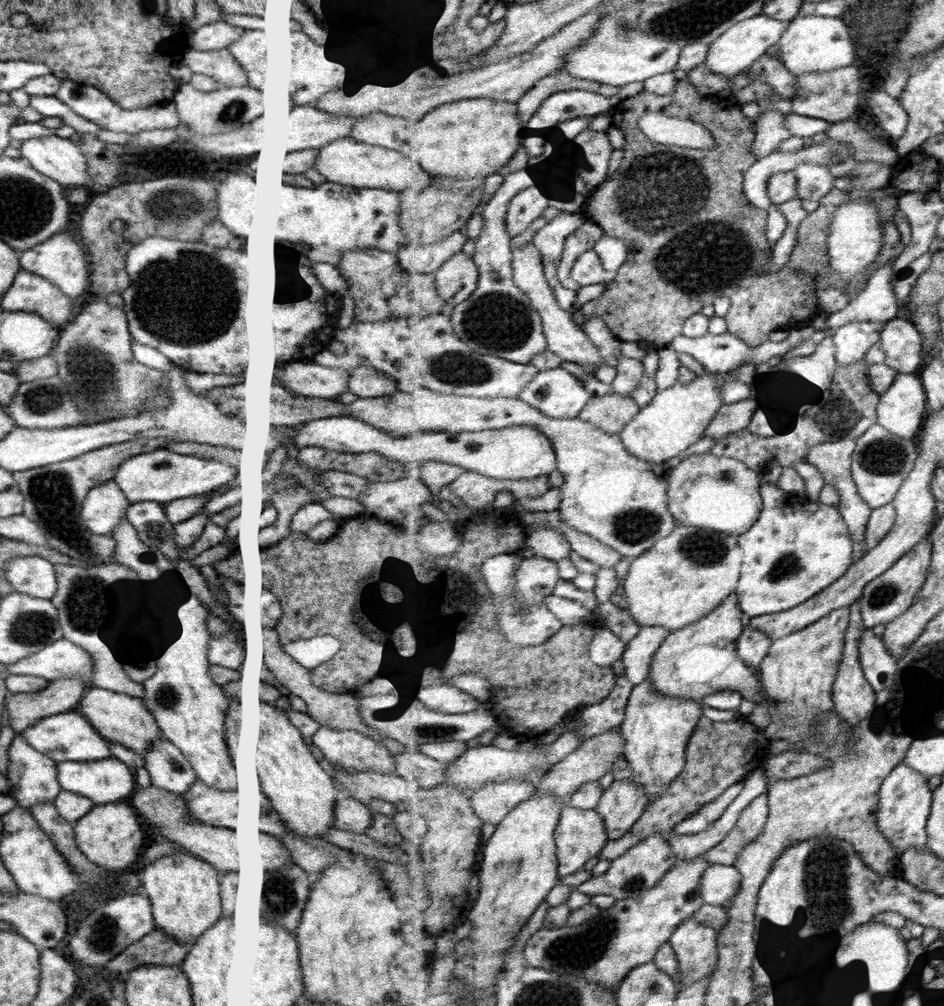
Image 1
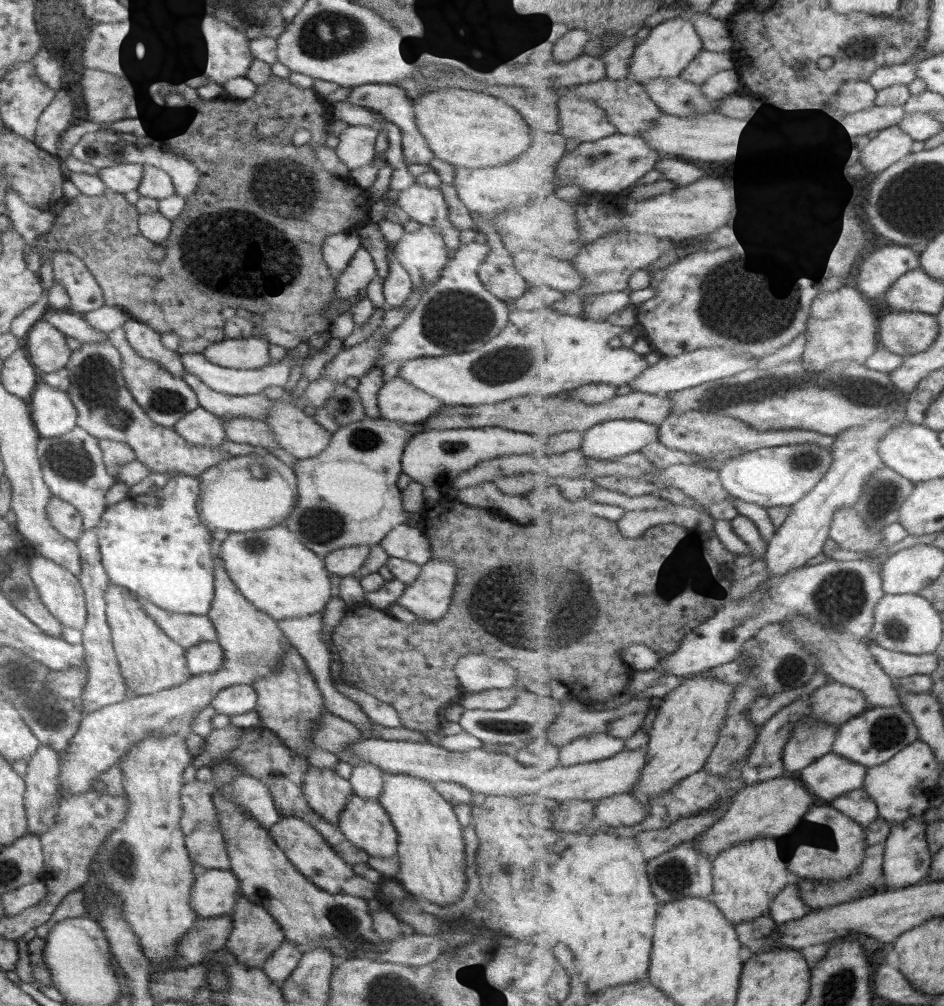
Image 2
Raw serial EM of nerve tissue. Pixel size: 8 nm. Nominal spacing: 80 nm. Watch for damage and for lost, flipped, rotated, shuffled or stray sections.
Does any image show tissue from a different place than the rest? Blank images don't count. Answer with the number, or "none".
none

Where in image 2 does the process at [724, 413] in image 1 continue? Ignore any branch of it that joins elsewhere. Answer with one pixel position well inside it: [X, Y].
[247, 431]

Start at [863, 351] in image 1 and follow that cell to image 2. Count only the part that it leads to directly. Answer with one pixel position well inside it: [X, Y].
[70, 325]

